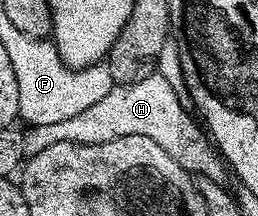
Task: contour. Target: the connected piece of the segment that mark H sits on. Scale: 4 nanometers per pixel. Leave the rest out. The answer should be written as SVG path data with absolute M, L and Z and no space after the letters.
M154 74L142 77L137 83L126 83L113 86L102 97L102 101L90 105L83 113L69 117L67 121L58 121L55 125L38 125L28 127L24 131L22 149L25 156L42 153L42 149L50 149L50 145L59 143L105 143L118 137L150 137L150 141L158 141L178 165L193 177L203 177L223 184L226 164L218 154L207 130L194 118L193 112L182 109L173 87L166 82L166 77Z

